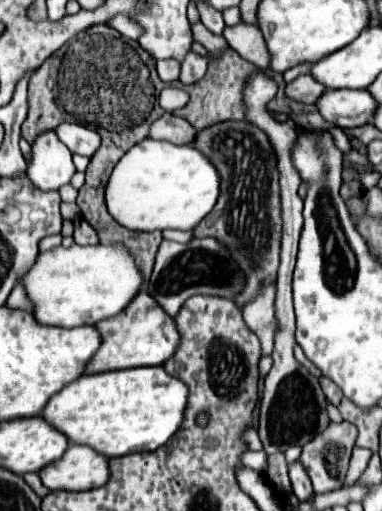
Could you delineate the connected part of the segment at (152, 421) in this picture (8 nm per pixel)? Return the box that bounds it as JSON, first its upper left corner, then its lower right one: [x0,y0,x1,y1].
[42,366,188,458]

